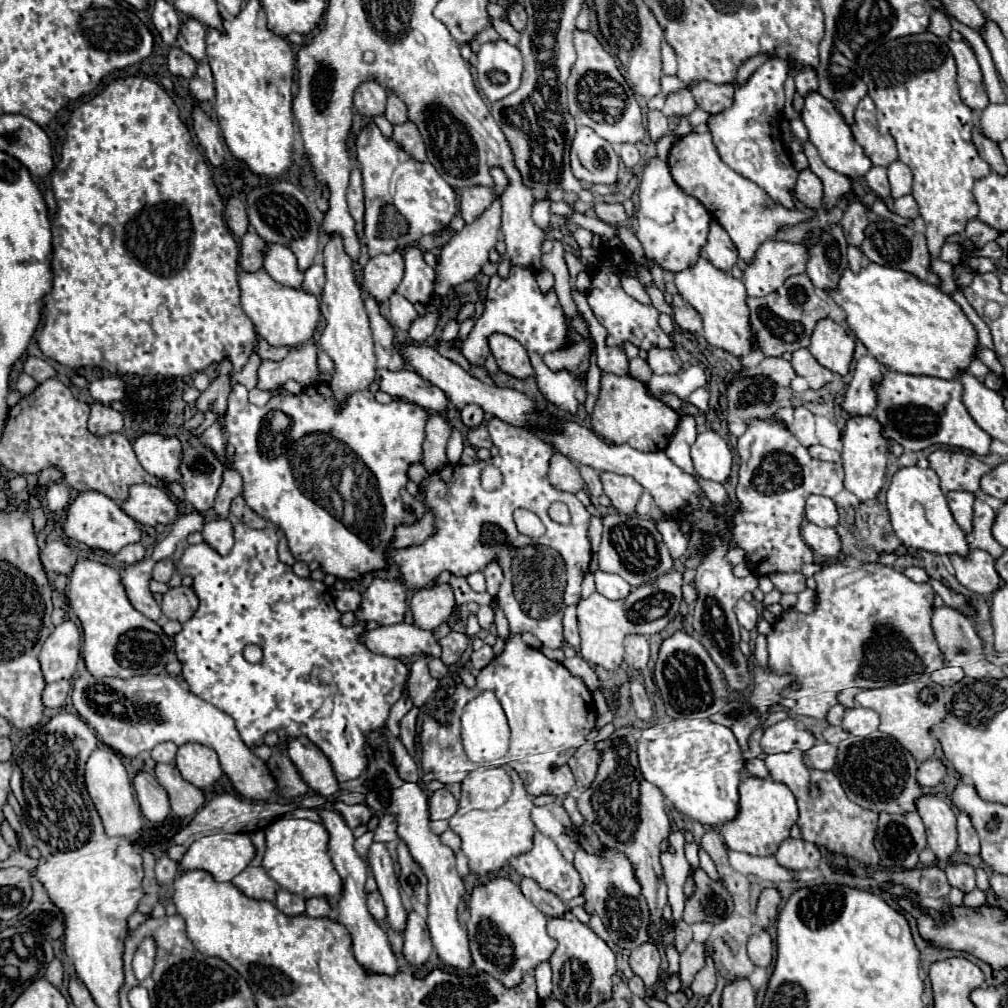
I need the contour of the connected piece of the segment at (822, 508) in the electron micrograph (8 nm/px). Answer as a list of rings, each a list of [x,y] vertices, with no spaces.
[[[809,496],[805,516],[809,522],[813,522],[817,526],[837,526],[837,522],[839,522],[835,502],[827,496]]]

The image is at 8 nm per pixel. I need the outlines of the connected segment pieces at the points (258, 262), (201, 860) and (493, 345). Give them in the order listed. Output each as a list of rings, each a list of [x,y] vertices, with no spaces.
[[[247,232],[241,238],[241,258],[239,264],[247,272],[255,272],[263,266],[265,260],[265,240],[257,236],[257,232]]]
[[[219,832],[195,840],[179,860],[179,866],[185,872],[201,868],[217,882],[229,882],[251,862],[253,856],[255,848],[247,834]]]
[[[491,334],[489,336],[489,348],[491,348],[491,354],[495,356],[495,362],[497,362],[501,372],[515,376],[519,380],[529,378],[533,374],[527,350],[517,340],[513,340],[511,336]]]

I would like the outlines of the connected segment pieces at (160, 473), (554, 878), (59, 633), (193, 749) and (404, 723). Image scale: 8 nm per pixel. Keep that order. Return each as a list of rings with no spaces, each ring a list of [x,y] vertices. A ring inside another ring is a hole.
[[[145,432],[133,444],[135,456],[139,464],[153,476],[173,482],[179,480],[179,454],[181,442],[175,436],[159,434],[159,432]]]
[[[535,832],[533,848],[513,858],[511,866],[521,876],[537,880],[541,888],[555,892],[563,902],[581,896],[585,890],[575,866],[561,856],[555,842],[543,832]]]
[[[65,620],[43,642],[39,662],[45,682],[71,680],[79,662],[81,634],[73,620]]]
[[[197,742],[179,746],[175,764],[181,776],[199,788],[209,788],[221,776],[221,766],[215,750]]]
[[[413,708],[407,716],[403,716],[403,720],[401,720],[401,742],[403,742],[403,746],[407,748],[407,752],[411,754],[411,756],[415,756],[415,720],[417,720],[417,714],[419,714],[419,710],[417,708]]]

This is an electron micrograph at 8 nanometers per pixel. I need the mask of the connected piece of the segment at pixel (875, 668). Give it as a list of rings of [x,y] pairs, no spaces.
[[[827,564],[819,574],[815,574],[817,580],[817,608],[813,614],[801,614],[795,608],[787,610],[785,614],[781,614],[779,622],[773,624],[773,632],[767,636],[767,650],[769,650],[769,668],[777,674],[783,672],[795,672],[797,680],[801,684],[801,688],[797,692],[793,690],[785,690],[783,696],[785,698],[793,698],[797,700],[795,708],[791,712],[795,714],[803,714],[803,716],[811,716],[811,718],[819,718],[825,720],[827,712],[837,704],[837,694],[845,688],[857,686],[857,688],[883,688],[883,686],[891,686],[891,684],[905,684],[905,682],[913,682],[917,680],[921,674],[931,674],[935,670],[939,670],[945,662],[943,662],[943,654],[937,646],[937,640],[933,636],[933,628],[931,628],[931,612],[933,612],[933,588],[925,582],[925,584],[917,584],[913,580],[909,580],[907,576],[903,576],[899,570],[893,570],[889,566],[883,564],[861,564],[861,566],[845,566],[845,564]]]

